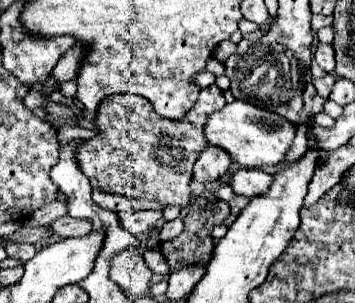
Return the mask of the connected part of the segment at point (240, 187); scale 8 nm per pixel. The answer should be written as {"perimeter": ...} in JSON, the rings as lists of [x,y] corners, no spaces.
{"perimeter":[[[239,169],[229,179],[229,185],[233,187],[233,191],[249,199],[263,195],[271,187],[271,183],[273,183],[273,175],[261,169]]]}

